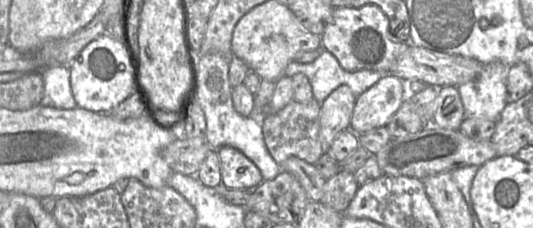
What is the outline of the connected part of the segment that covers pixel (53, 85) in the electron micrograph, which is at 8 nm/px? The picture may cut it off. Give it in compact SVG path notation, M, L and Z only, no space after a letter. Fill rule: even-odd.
M68 65L48 66L39 72L44 81L44 94L40 105L57 109L77 107L71 92Z

